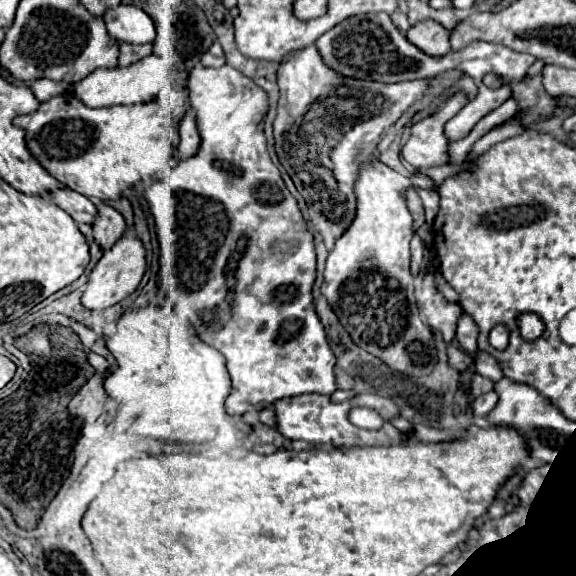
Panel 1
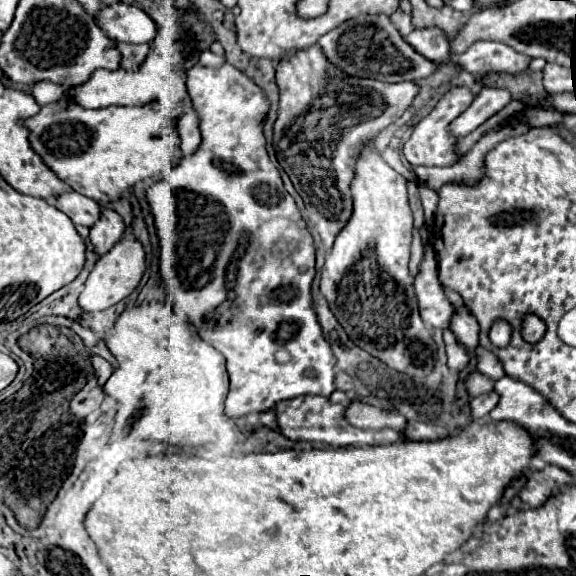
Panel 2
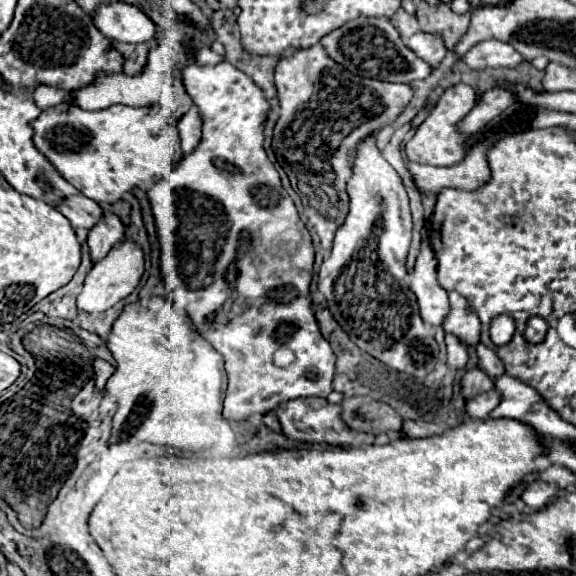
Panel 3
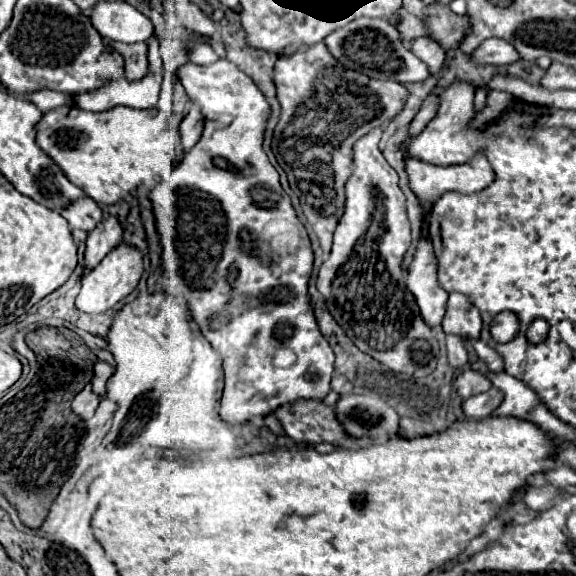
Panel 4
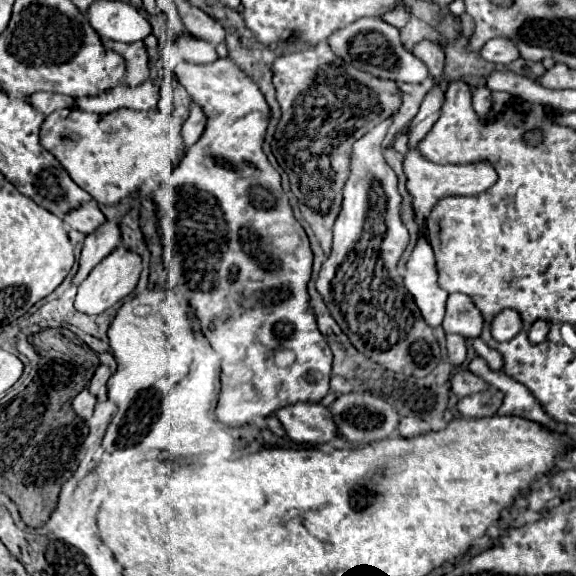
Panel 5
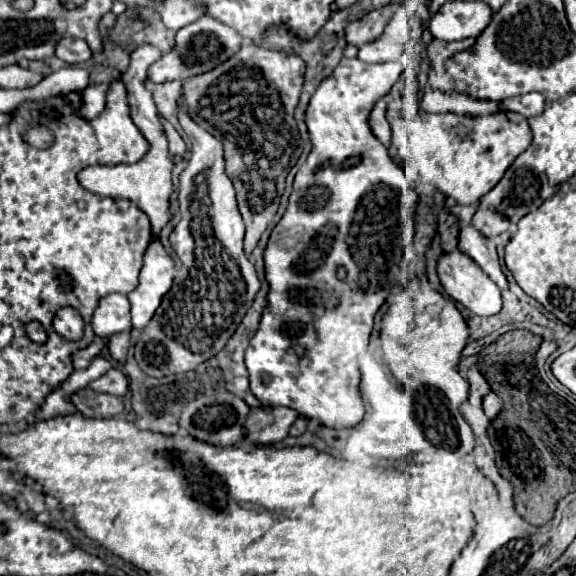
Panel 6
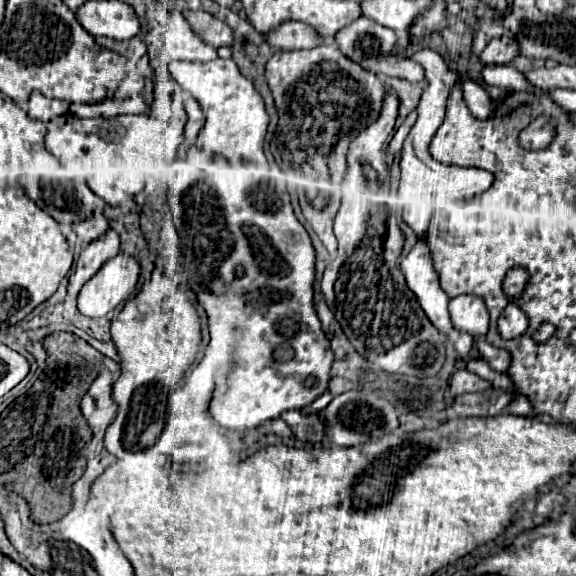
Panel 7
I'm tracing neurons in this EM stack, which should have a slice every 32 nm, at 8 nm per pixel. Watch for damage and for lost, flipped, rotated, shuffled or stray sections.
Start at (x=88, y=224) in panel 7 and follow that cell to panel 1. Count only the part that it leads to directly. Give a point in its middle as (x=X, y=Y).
(x=80, y=207)

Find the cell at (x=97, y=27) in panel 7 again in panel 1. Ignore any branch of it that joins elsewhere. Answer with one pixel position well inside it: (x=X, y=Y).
(x=127, y=24)

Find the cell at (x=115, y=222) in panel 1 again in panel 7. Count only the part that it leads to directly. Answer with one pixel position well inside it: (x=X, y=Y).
(x=93, y=257)

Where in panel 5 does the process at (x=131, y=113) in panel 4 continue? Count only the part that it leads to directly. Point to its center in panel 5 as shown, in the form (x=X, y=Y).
(x=111, y=155)

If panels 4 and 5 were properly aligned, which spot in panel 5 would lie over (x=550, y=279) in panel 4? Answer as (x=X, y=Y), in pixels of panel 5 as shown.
(x=550, y=279)

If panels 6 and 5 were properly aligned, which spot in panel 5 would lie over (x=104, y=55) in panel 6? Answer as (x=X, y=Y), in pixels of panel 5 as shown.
(x=471, y=55)

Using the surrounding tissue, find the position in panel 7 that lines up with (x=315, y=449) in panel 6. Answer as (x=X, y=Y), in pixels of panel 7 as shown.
(x=264, y=449)

